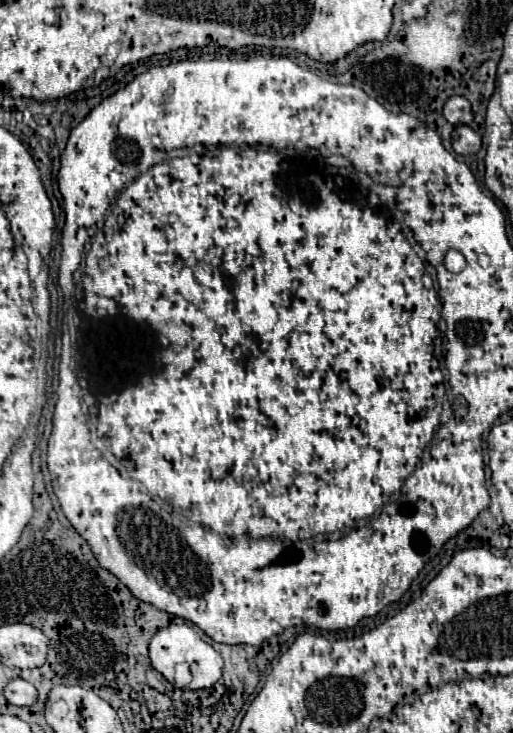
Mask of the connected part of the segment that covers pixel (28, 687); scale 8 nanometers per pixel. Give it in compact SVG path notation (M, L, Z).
M13 679L5 687L5 697L13 705L33 705L37 701L37 689L25 679Z

